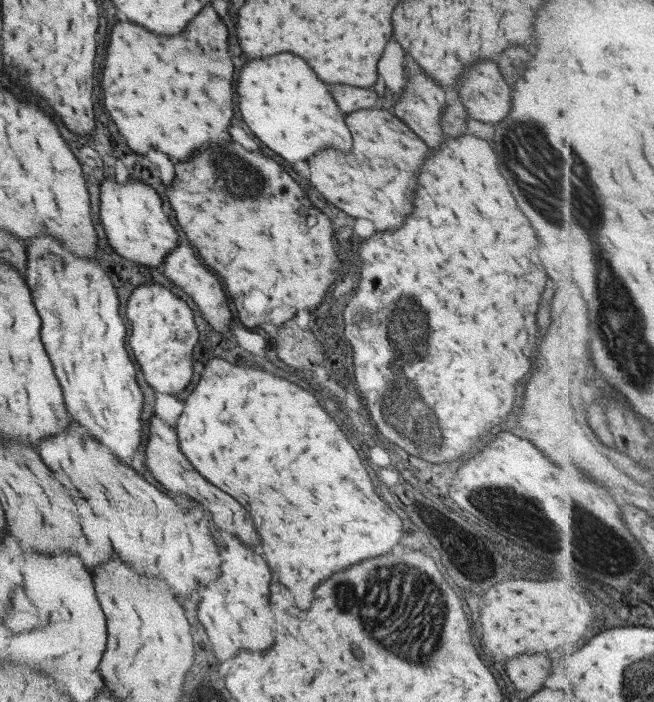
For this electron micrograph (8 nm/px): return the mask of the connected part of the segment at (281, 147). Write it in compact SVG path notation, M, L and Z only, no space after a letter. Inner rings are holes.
M290 52L250 60L238 74L236 96L238 110L248 128L262 140L262 144L288 162L308 160L312 154L328 146L344 152L352 148L352 136L346 128L344 116L340 116L324 82L302 58Z

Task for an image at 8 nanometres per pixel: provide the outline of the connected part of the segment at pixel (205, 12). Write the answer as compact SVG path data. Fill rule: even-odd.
M212 4L202 8L200 14L188 24L188 28L176 36L160 36L132 22L116 22L110 30L102 76L104 108L110 112L120 134L126 138L128 146L134 152L146 154L150 148L158 148L176 160L184 160L196 148L208 144L222 144L230 140L228 124L234 114L234 64L228 52L226 26L220 22Z

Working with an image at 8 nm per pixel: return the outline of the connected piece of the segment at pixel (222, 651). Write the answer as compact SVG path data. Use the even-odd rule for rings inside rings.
M230 540L232 544L221 549L222 568L220 578L206 588L204 598L198 606L198 618L208 632L208 638L218 662L234 658L238 650L268 650L274 644L272 630L272 612L270 612L270 570L266 562L256 556L250 548L242 546L238 540ZM222 596L222 598L220 598ZM216 600L216 604L212 604Z

